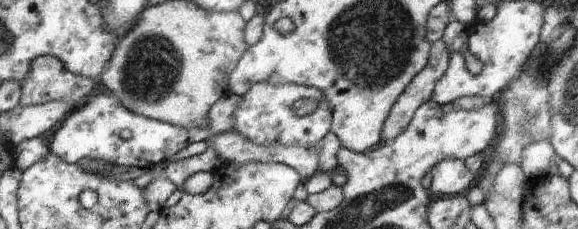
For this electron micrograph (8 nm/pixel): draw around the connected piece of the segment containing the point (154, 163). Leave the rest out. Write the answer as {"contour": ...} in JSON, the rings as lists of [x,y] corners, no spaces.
{"contour":[[[229,93],[212,105],[206,127],[183,129],[135,115],[126,110],[114,95],[89,96],[63,118],[62,125],[52,136],[49,150],[60,160],[71,165],[78,163],[81,158],[88,158],[110,165],[139,166],[157,170],[164,160],[172,158],[176,152],[184,150],[190,144],[200,140],[209,141],[213,135],[233,132],[234,113],[240,101],[240,95]]]}

